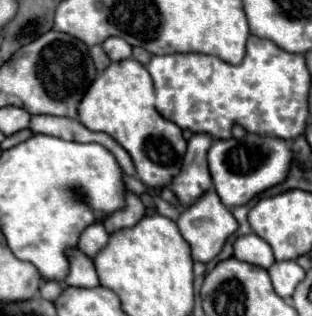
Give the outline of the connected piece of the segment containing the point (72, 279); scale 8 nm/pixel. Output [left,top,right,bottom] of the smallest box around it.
[64,249,100,287]

